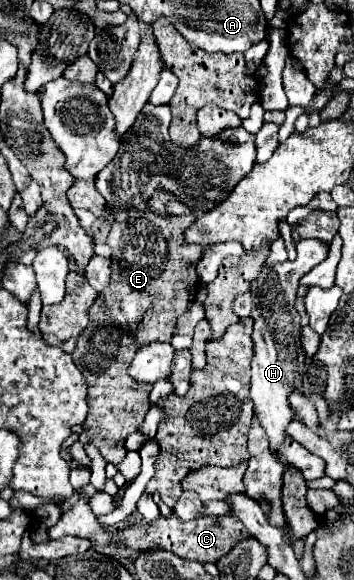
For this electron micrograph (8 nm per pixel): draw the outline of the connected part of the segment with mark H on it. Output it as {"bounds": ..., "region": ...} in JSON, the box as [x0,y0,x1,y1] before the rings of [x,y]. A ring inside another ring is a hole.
{"bounds":[250,240,328,452],"region":[[[302,240],[296,246],[297,257],[294,262],[286,260],[280,264],[262,266],[256,280],[250,284],[252,292],[252,342],[254,342],[254,358],[250,370],[250,398],[254,402],[254,410],[258,414],[260,424],[264,426],[272,452],[286,438],[286,426],[290,424],[292,412],[288,404],[288,394],[302,386],[304,372],[304,350],[300,346],[300,314],[294,308],[298,282],[304,274],[308,274],[316,264],[320,264],[328,256],[328,248],[320,240]]]}

